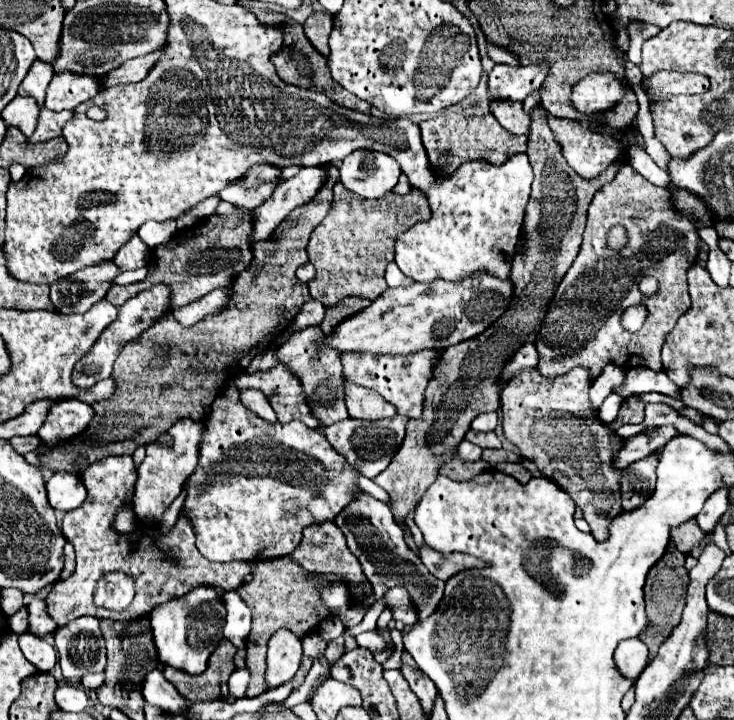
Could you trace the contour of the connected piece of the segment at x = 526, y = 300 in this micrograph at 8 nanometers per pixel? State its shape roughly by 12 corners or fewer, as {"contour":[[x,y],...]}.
{"contour":[[532,109],[534,169],[508,313],[442,353],[424,413],[374,483],[400,527],[500,373],[534,343],[586,209],[624,161],[576,179]]}

